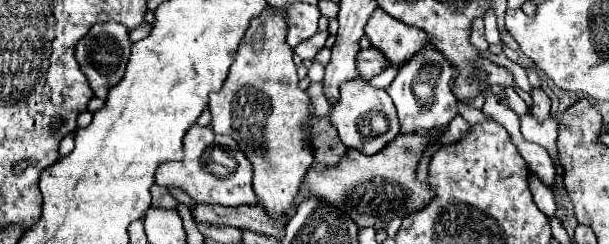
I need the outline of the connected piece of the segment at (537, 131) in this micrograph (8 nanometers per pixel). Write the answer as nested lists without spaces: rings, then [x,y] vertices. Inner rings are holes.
[[[523,116],[523,118],[519,118],[519,122],[521,122],[521,134],[525,136],[525,140],[543,146],[549,152],[553,164],[561,166],[557,146],[555,146],[555,142],[557,142],[557,118],[549,116],[545,122],[539,122],[533,116]]]

